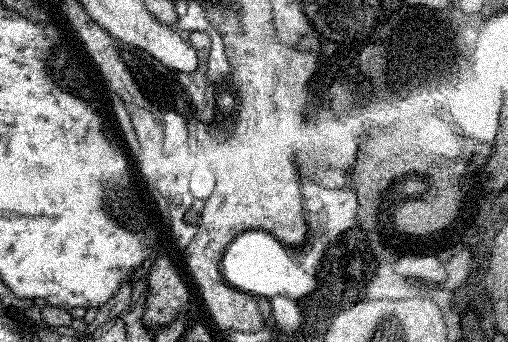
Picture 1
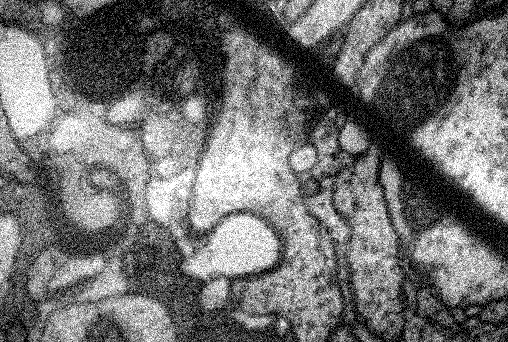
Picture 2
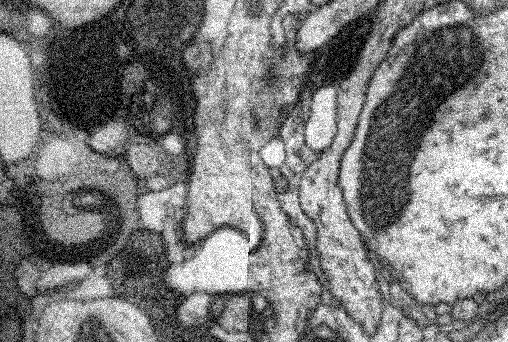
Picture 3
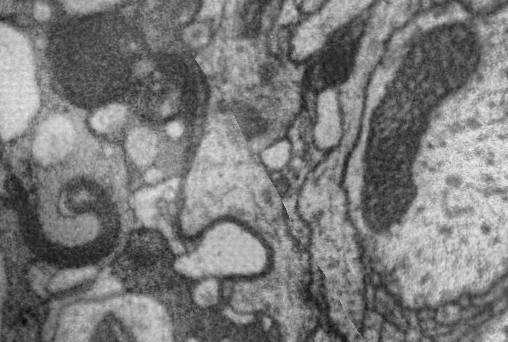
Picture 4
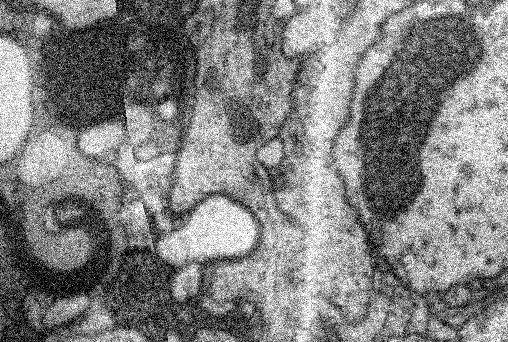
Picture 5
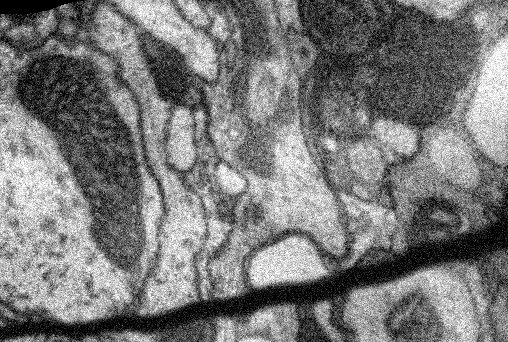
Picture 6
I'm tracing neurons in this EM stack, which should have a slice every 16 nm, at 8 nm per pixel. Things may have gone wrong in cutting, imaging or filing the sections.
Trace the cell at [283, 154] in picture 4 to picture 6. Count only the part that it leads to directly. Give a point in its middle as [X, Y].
[232, 183]

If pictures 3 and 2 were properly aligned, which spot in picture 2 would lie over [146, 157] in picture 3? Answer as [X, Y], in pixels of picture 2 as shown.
[161, 129]

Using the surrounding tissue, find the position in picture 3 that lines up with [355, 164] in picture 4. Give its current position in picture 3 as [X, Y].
[350, 164]

